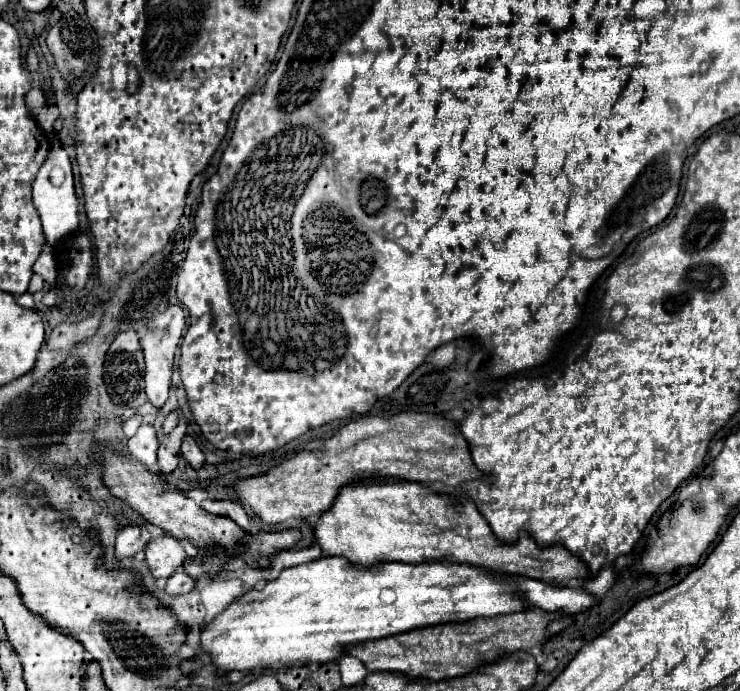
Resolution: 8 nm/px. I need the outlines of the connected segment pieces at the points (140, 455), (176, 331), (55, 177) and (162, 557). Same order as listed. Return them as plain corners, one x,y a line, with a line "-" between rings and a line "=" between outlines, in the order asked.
142,425
134,437
128,439
128,451
130,457
144,463
146,467
156,463
156,451
158,451
158,437
156,429
152,425
=
168,305
164,311
156,311
152,319
148,321
150,329
142,337
142,351
146,357
146,373
144,373
144,391
148,395
148,401
160,409
168,399
170,389
170,377
172,377
172,359
176,353
176,347
180,343
182,331
184,331
184,311
178,305
=
56,137
50,139
48,159
40,167
38,177
34,179
32,187
34,187
34,205
42,219
46,241
48,241
48,245
56,245
62,237
66,237
78,229
78,199
74,193
72,167
70,167
68,153
62,149
62,145
=
160,535
146,545
146,561
150,573
158,577
170,577
186,561
186,551
172,535

